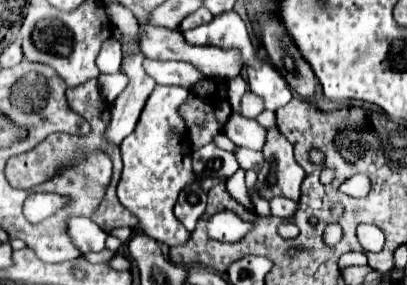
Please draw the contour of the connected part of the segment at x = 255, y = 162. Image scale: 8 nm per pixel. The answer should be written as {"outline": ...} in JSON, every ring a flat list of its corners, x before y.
{"outline":[[238,147,238,149,234,151,234,155,236,155,236,159,238,159,238,163,240,163,242,169,256,170,259,168,260,170,264,163,263,154,260,151,250,151,250,149]]}

